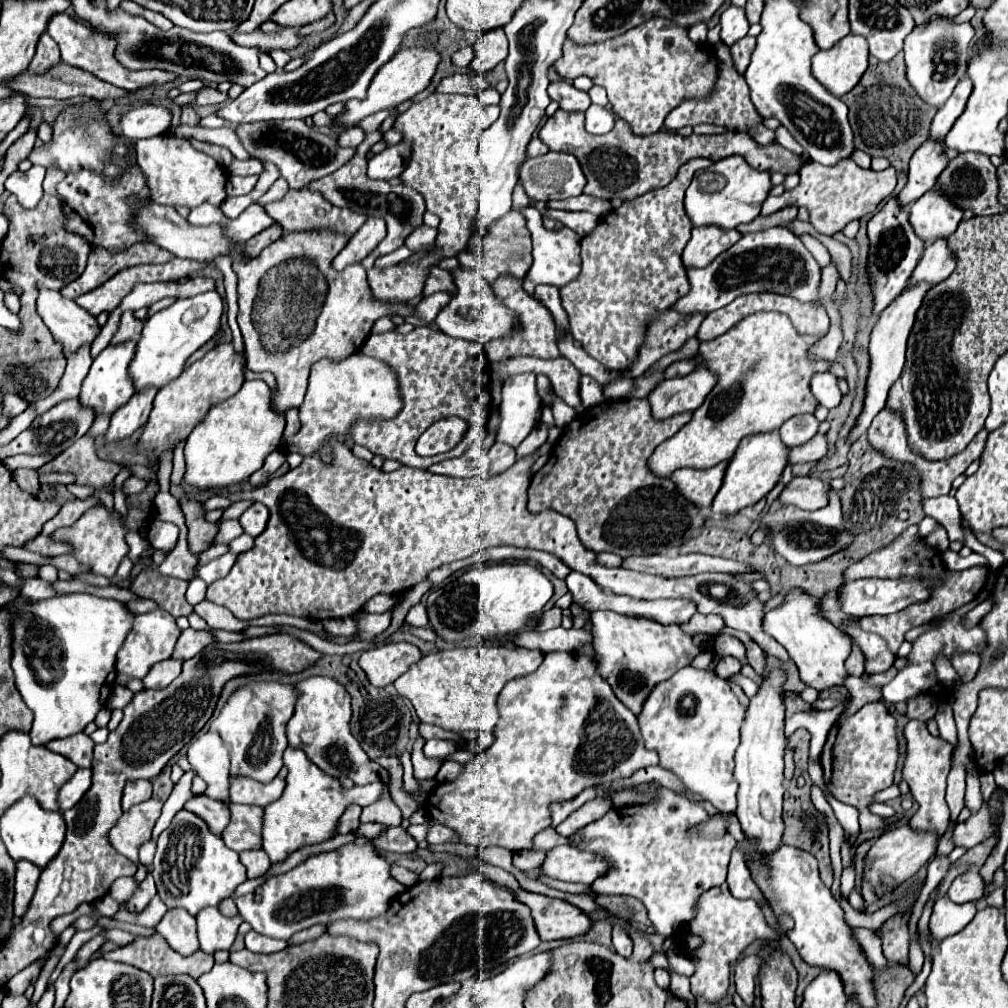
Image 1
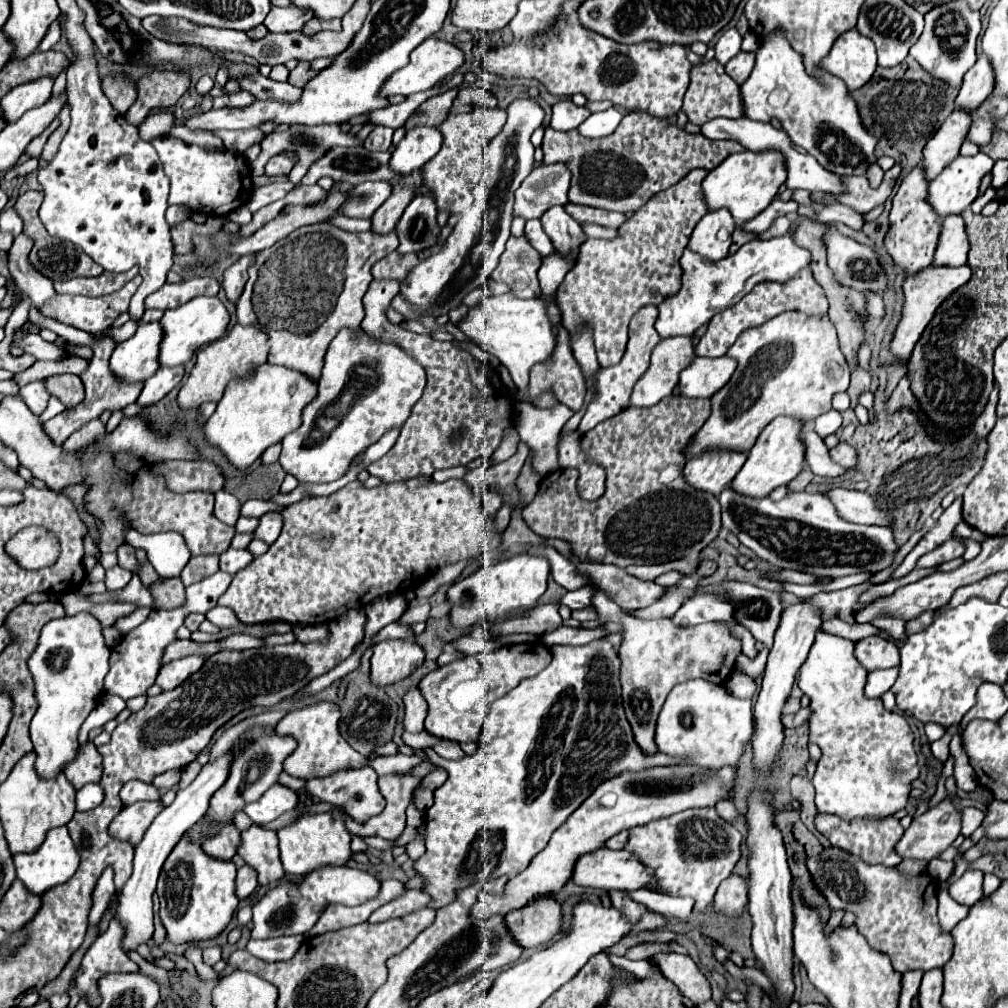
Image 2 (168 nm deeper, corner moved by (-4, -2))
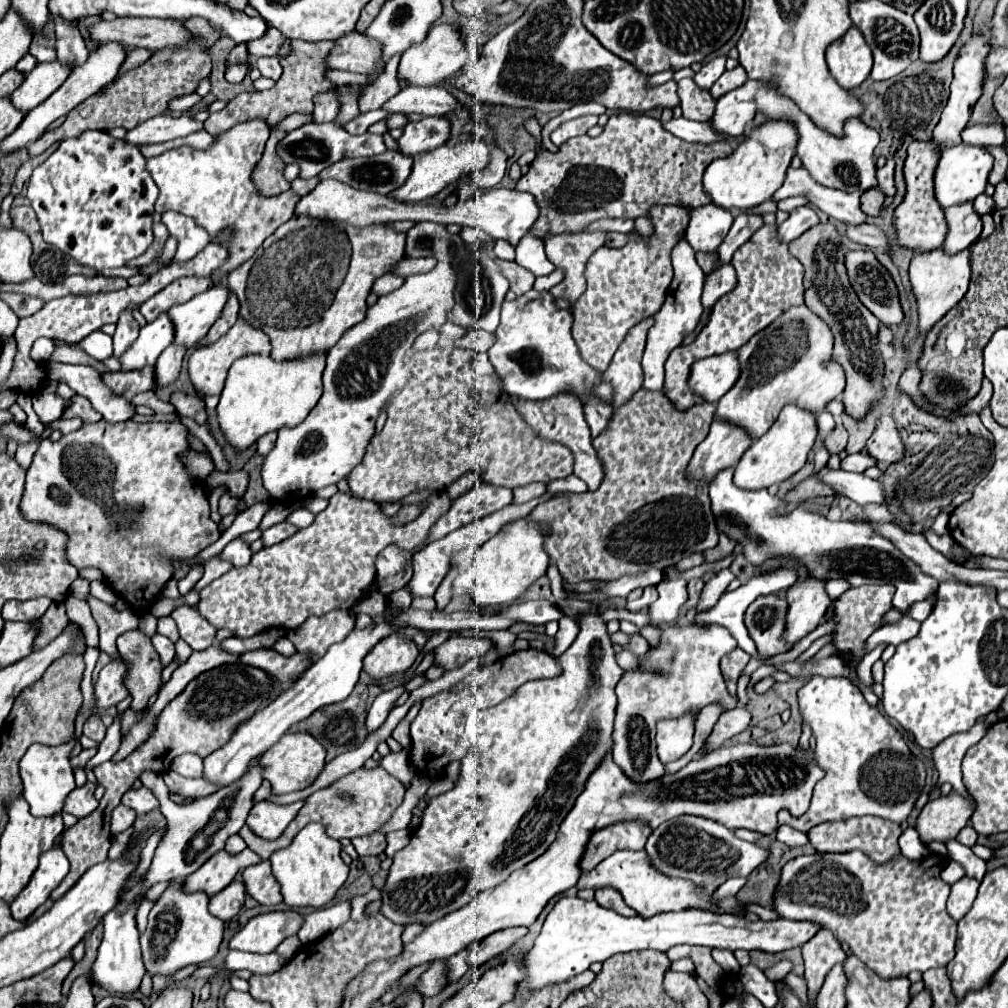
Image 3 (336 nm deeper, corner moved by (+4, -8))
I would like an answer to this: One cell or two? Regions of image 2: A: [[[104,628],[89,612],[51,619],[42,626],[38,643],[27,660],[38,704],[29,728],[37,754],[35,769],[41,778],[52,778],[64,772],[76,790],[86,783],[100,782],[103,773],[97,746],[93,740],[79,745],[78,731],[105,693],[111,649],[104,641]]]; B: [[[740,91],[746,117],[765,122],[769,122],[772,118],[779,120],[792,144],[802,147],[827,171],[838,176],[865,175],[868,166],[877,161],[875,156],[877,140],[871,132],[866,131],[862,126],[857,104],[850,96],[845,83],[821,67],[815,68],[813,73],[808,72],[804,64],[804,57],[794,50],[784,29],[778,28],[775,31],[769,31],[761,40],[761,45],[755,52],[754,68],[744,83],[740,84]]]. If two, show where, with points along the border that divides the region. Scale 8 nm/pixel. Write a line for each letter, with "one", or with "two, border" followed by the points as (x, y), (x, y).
A: two, border (79, 745), (73, 757), (64, 765), (63, 771)
B: one

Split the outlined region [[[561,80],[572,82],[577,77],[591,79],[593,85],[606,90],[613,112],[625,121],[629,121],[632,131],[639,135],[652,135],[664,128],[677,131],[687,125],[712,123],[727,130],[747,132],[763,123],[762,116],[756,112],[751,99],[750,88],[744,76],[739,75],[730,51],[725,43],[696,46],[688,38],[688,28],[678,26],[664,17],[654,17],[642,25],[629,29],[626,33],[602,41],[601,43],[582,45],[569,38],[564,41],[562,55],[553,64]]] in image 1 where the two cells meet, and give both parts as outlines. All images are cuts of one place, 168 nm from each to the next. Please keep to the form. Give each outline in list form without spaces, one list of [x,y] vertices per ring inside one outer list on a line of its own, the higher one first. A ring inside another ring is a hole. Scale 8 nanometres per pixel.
[[[654,17],[601,43],[582,45],[567,38],[562,55],[554,61],[553,67],[561,80],[572,82],[585,76],[591,79],[593,85],[603,87],[613,112],[629,121],[632,131],[639,135],[660,131],[672,109],[685,99],[707,97],[715,89],[718,78],[713,46],[696,46],[688,38],[688,28],[664,17]]]
[[[719,42],[713,45],[713,51],[718,63],[718,78],[714,84],[715,89],[710,94],[707,94],[707,97],[701,99],[688,98],[681,101],[680,105],[677,105],[667,115],[664,120],[664,129],[677,131],[687,125],[693,128],[701,123],[712,123],[712,125],[726,127],[727,130],[747,132],[759,123],[763,123],[762,116],[756,112],[756,108],[750,99],[750,88],[746,84],[744,76],[739,75],[736,68],[734,68],[728,46]]]

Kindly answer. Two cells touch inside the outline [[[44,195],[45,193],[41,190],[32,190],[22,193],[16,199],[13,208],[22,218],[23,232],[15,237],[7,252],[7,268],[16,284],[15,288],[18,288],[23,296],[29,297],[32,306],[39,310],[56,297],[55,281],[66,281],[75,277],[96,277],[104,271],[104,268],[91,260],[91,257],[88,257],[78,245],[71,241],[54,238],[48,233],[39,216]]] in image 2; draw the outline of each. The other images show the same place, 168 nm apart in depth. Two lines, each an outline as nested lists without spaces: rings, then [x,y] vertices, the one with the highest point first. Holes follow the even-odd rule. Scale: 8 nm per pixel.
[[[41,190],[39,191],[26,191],[19,195],[13,208],[16,210],[17,215],[22,218],[23,232],[26,236],[30,237],[33,242],[33,247],[29,253],[29,262],[34,270],[39,271],[42,275],[50,277],[52,282],[66,281],[75,279],[75,277],[96,277],[103,273],[104,268],[91,260],[84,250],[71,241],[64,239],[54,238],[46,226],[42,223],[39,216],[39,209],[44,200],[44,195]]]
[[[24,232],[15,237],[7,252],[7,268],[16,284],[15,288],[18,288],[23,296],[29,297],[33,307],[41,310],[56,297],[57,292],[51,278],[42,275],[31,266],[29,253],[32,247],[32,240]]]

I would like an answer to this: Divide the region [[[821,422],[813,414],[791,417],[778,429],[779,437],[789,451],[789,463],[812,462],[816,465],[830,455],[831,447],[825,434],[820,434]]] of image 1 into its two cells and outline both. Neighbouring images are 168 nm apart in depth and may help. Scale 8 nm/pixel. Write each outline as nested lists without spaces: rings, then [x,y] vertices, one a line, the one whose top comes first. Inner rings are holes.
[[[802,414],[785,421],[778,433],[787,448],[800,447],[817,435],[820,425],[813,414]]]
[[[818,432],[815,437],[812,437],[812,439],[808,440],[804,445],[788,448],[788,451],[790,464],[813,461],[816,465],[824,461],[824,459],[830,455],[831,447],[828,444],[825,434],[820,434],[820,432]]]

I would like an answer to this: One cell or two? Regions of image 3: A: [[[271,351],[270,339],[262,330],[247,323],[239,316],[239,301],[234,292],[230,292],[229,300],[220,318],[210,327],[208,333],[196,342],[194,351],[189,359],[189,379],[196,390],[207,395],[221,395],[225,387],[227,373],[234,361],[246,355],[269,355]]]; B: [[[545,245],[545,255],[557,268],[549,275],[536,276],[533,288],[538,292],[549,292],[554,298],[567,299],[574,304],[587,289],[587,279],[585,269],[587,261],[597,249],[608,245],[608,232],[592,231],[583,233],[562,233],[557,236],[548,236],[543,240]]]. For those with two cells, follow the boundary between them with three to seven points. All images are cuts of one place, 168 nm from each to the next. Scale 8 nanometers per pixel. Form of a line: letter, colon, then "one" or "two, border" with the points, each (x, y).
A: two, border (239, 316), (229, 329), (213, 343), (194, 347)
B: two, border (557, 270), (561, 269), (564, 272), (564, 277), (549, 292)

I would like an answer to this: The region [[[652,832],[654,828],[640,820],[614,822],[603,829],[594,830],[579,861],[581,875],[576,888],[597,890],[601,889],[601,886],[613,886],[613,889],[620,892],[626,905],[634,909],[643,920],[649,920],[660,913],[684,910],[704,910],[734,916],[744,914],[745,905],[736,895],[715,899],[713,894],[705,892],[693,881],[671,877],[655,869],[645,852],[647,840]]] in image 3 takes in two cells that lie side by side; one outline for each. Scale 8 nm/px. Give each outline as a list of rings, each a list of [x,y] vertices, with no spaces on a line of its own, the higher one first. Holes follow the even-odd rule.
[[[640,820],[619,821],[594,830],[579,861],[581,873],[593,871],[599,863],[621,850],[645,850],[654,828]]]
[[[621,850],[612,854],[593,871],[581,873],[576,888],[583,890],[601,886],[613,886],[624,898],[626,905],[634,909],[635,913],[643,920],[649,920],[660,913],[681,912],[684,910],[704,910],[717,914],[741,916],[745,912],[745,905],[738,900],[736,895],[715,899],[713,894],[705,892],[693,881],[671,877],[661,873],[652,865],[650,857],[645,850]]]

